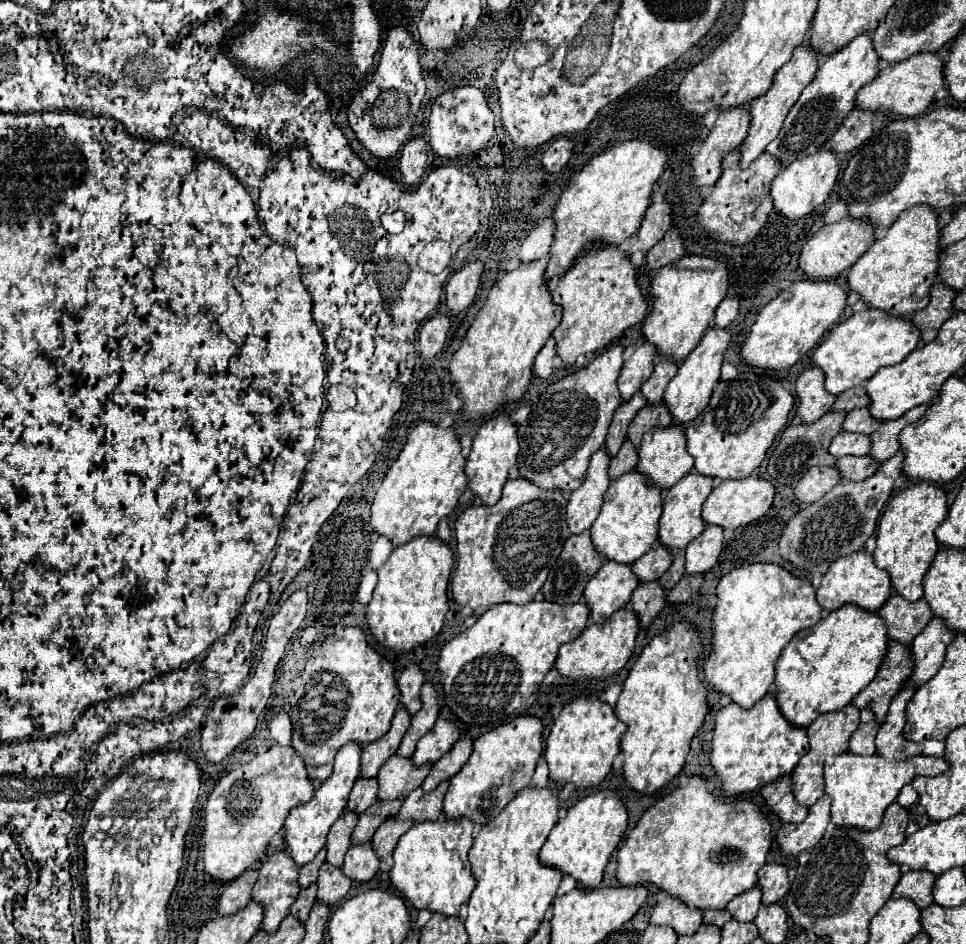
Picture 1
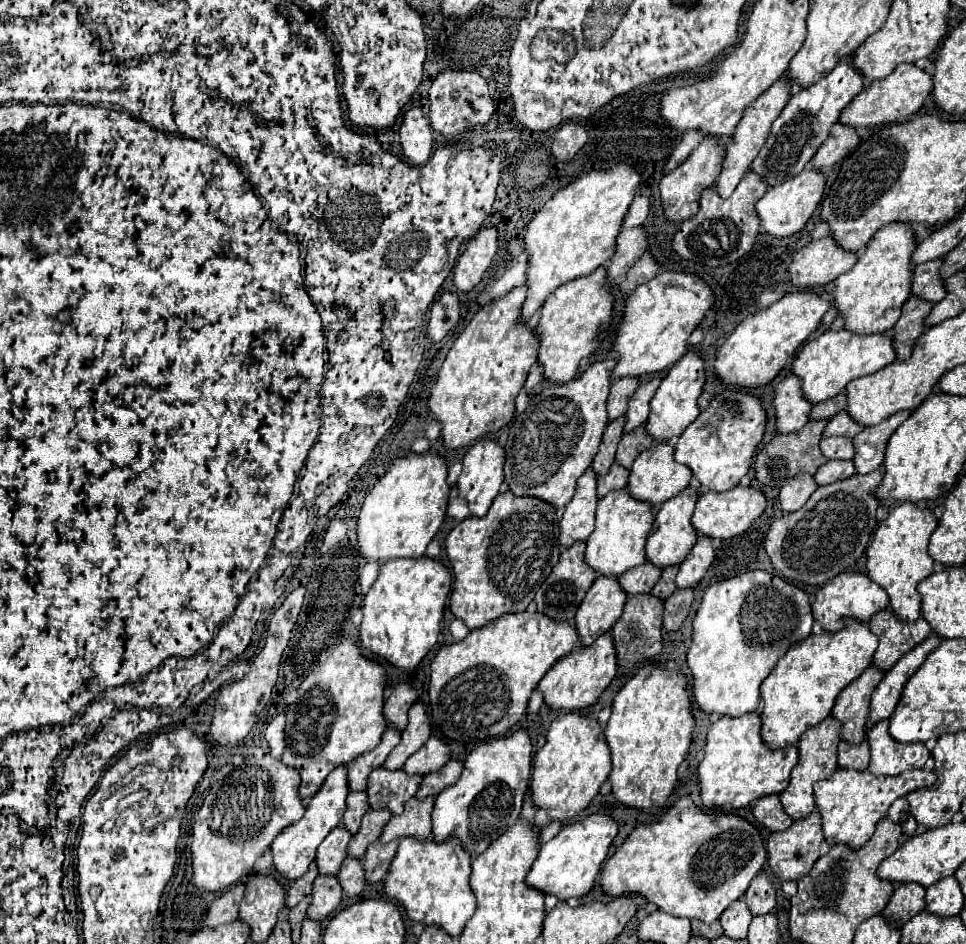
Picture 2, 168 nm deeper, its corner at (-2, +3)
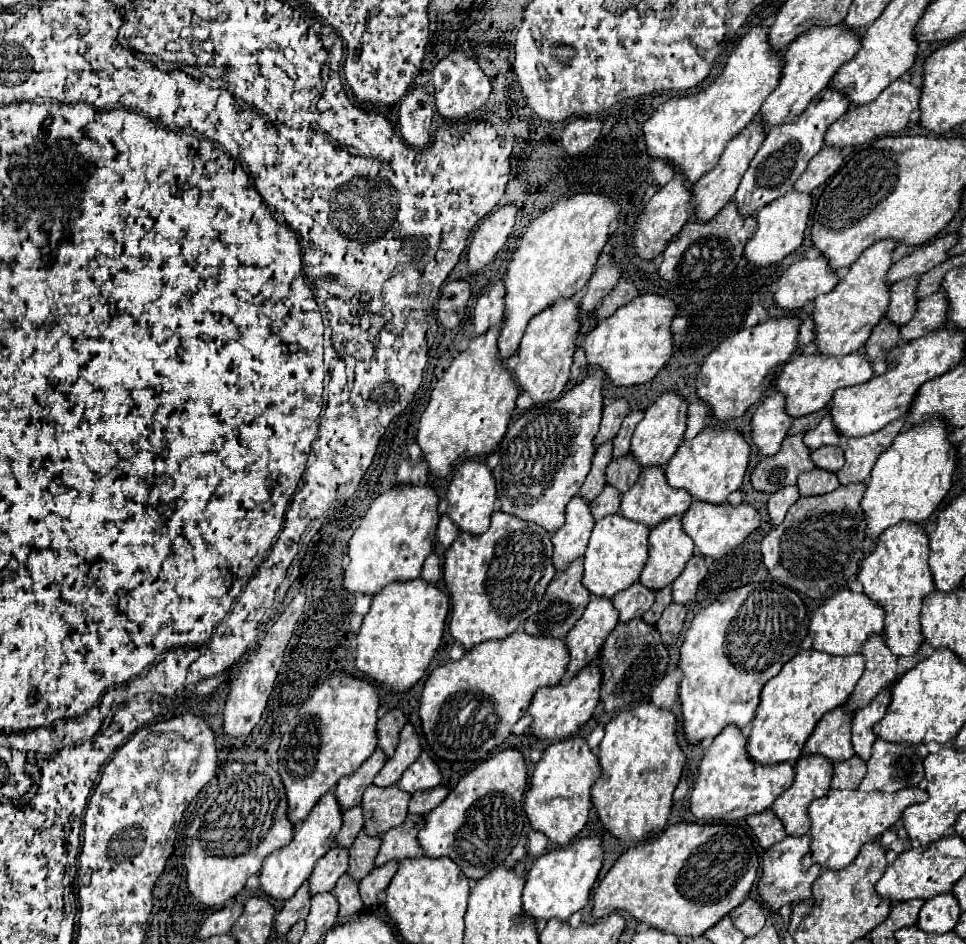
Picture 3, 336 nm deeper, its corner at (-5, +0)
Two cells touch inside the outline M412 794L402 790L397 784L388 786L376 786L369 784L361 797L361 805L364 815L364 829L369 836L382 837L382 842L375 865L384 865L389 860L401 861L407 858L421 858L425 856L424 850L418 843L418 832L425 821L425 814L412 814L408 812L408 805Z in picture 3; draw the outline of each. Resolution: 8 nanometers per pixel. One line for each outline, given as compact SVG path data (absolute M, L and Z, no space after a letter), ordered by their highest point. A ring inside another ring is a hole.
M369 784L361 797L364 829L369 836L383 836L390 828L401 826L409 814L408 805L412 794L397 784L376 786Z
M409 813L401 826L390 828L381 836L382 842L375 865L384 865L389 860L401 861L407 858L421 858L424 850L418 843L418 832L425 821L425 814Z

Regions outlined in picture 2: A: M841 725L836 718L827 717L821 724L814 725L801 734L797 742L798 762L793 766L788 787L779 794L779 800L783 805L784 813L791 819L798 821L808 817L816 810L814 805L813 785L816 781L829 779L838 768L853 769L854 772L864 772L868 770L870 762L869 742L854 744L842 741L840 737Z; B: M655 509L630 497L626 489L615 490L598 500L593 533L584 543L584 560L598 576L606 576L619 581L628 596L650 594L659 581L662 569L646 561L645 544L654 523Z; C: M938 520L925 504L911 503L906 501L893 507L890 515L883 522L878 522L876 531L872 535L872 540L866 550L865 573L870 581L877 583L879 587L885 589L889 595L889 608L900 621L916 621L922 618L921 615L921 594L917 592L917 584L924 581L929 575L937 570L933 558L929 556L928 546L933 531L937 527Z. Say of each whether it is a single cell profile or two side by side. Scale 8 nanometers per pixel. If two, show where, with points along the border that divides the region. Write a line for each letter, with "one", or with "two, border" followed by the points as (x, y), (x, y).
A: two, border (841, 739), (837, 745), (836, 752), (836, 765), (838, 767)
B: two, border (646, 561), (630, 569), (615, 578)
C: one

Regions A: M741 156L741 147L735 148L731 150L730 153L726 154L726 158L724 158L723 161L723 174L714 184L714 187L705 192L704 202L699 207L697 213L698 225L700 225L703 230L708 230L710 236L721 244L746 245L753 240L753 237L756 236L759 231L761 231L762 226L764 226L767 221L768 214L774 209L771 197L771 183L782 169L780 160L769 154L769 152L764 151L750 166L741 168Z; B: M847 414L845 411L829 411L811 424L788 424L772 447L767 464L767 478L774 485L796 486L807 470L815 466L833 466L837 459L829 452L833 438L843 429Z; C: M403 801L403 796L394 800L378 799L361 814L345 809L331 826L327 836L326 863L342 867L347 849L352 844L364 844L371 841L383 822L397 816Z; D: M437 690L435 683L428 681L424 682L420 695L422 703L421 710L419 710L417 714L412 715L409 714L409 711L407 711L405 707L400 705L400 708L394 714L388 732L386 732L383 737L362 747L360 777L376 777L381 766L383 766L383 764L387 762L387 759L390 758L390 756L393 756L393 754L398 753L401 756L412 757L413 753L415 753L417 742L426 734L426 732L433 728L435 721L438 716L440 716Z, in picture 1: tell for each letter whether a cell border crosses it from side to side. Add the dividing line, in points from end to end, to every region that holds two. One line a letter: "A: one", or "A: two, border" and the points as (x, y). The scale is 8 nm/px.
A: one
B: one
C: two, border (358, 814), (350, 837), (352, 843)
D: two, border (412, 715), (396, 750), (397, 752)

